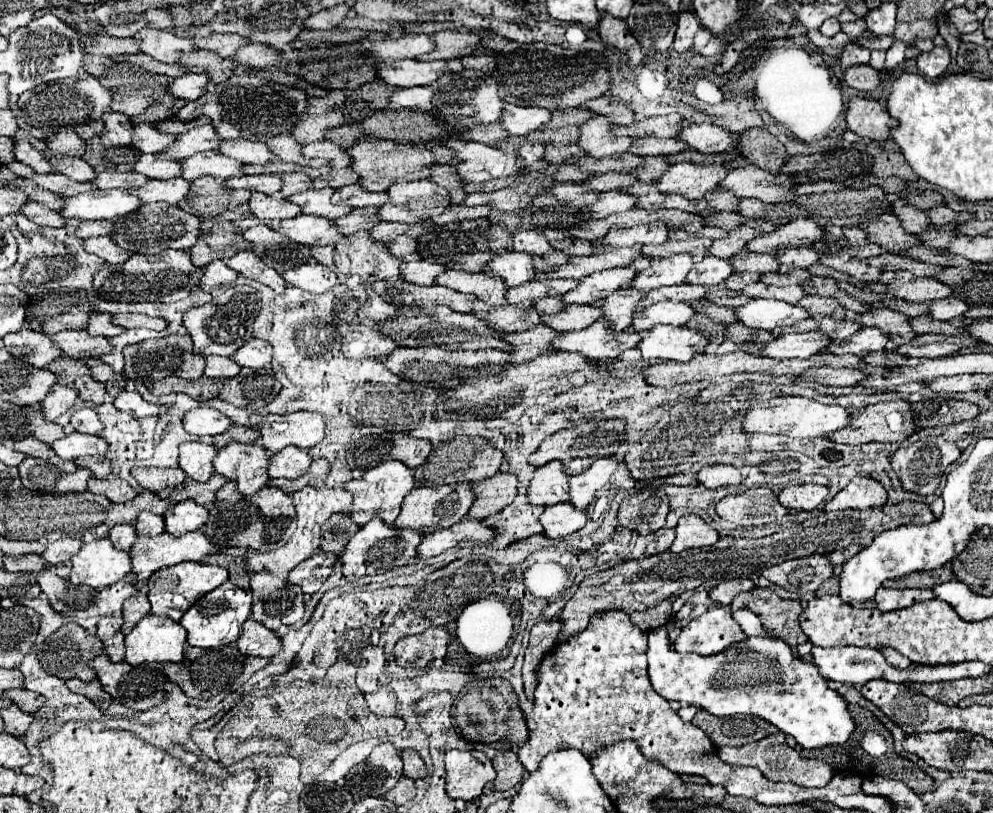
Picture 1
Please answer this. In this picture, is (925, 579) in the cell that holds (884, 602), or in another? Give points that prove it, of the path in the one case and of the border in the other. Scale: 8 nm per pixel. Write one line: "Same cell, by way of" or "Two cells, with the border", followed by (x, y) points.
Two cells, with the border (881, 586), (884, 586), (885, 588), (894, 589), (933, 589)

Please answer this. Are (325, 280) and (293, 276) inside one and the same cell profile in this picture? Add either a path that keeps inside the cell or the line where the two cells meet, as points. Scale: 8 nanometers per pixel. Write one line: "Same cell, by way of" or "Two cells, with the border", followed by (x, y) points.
Same cell, by way of (309, 276)

